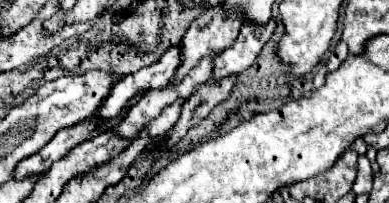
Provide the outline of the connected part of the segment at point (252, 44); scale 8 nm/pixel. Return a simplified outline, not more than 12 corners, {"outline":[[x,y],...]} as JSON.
{"outline":[[245,24],[233,46],[213,60],[211,80],[247,70],[273,34]]}

